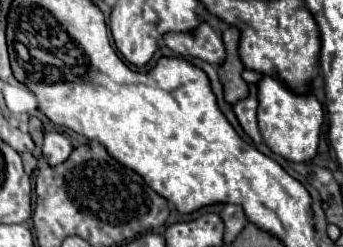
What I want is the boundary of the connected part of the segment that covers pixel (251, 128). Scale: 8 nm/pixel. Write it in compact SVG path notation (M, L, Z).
M249 94L247 98L243 98L241 102L237 102L233 106L233 112L241 124L241 128L245 130L245 134L255 142L259 144L263 138L259 134L259 128L257 128L257 96L255 94Z

